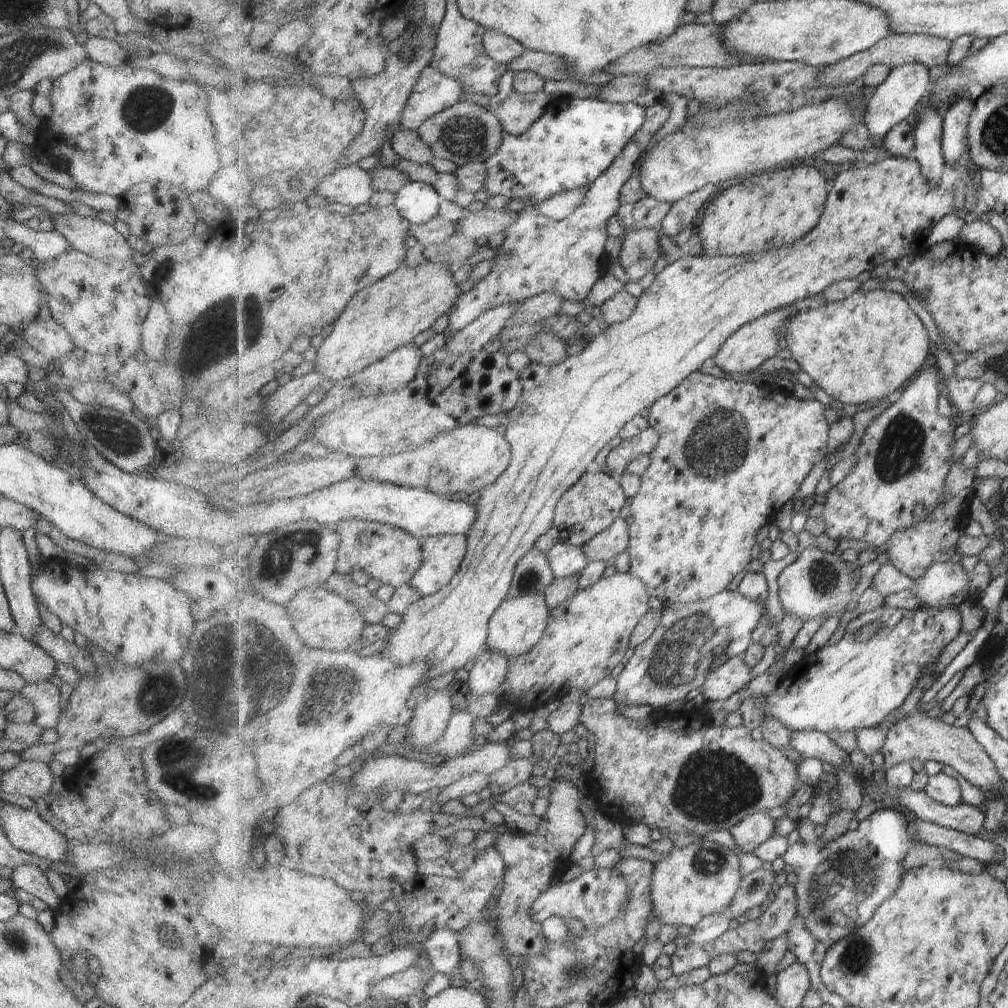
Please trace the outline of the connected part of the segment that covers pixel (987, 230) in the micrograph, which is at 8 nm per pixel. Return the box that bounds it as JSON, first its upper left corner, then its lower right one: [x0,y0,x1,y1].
[958,220,1004,256]

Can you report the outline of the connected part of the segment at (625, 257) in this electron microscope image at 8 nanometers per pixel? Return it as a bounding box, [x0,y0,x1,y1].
[619,227,661,282]

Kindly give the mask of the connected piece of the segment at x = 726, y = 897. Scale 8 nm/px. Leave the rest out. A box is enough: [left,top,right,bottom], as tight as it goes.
[651,839,743,928]

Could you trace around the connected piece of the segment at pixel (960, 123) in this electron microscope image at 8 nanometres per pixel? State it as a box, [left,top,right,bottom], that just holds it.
[942,96,975,167]

